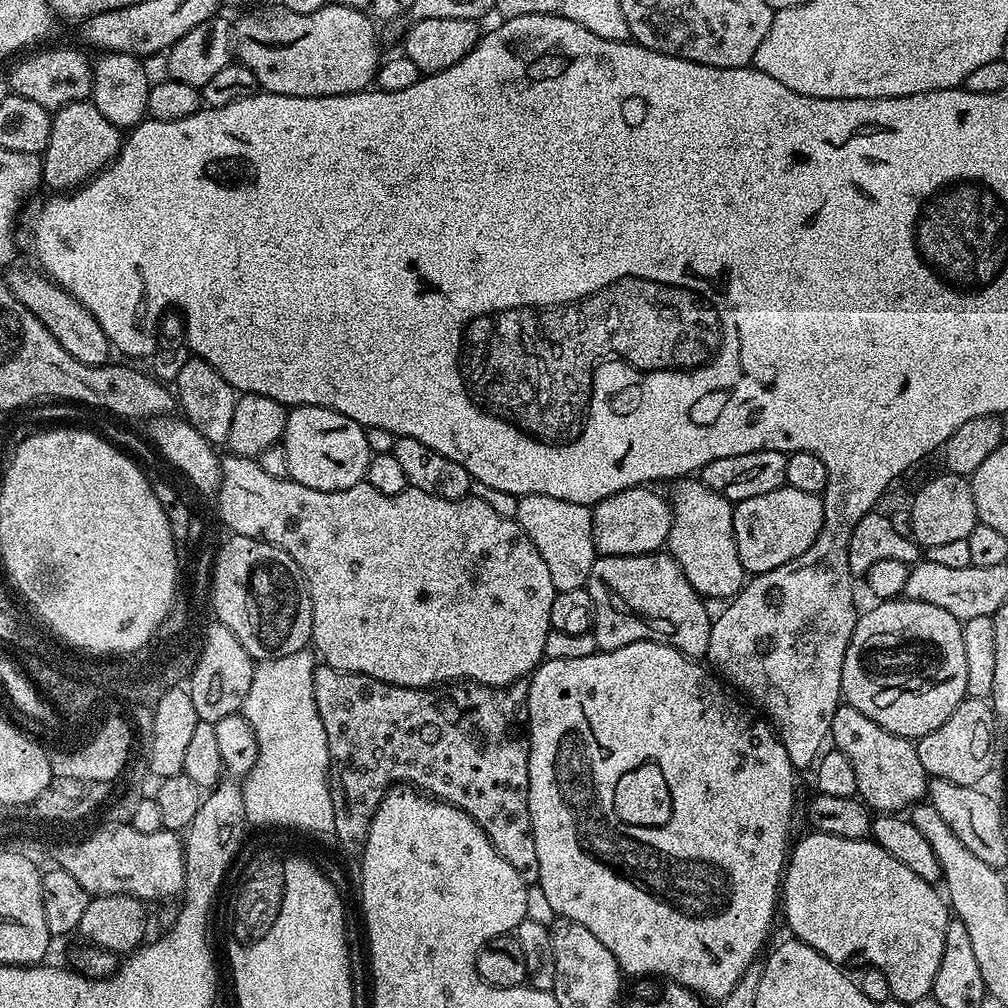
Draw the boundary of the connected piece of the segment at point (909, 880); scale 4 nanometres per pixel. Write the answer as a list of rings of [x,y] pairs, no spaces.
[[[819,830],[812,832],[810,836],[801,840],[797,848],[795,845],[795,848],[791,851],[790,861],[782,882],[782,916],[784,912],[785,918],[788,919],[788,928],[792,931],[789,933],[803,944],[818,950],[818,954],[822,954],[835,964],[843,965],[844,960],[850,959],[851,956],[865,956],[884,975],[884,980],[888,983],[889,990],[892,991],[889,992],[891,999],[899,1000],[901,1005],[911,1006],[916,1000],[925,999],[934,986],[934,978],[938,974],[938,968],[942,966],[942,958],[946,950],[946,930],[950,919],[949,905],[941,893],[941,897],[936,893],[937,885],[918,878],[918,874],[914,874],[914,870],[910,870],[910,866],[902,866],[902,862],[898,862],[898,858],[891,856],[883,846],[877,844],[873,839],[855,840],[854,838],[842,838],[834,834],[826,834]]]

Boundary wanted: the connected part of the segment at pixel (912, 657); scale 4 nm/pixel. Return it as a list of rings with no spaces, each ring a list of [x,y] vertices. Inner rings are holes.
[[[903,598],[883,599],[877,603],[877,608],[872,608],[868,613],[861,615],[856,621],[856,629],[852,635],[850,646],[846,650],[846,658],[842,662],[842,682],[840,683],[840,694],[843,703],[849,704],[854,710],[858,710],[870,722],[878,722],[890,734],[895,736],[907,736],[909,738],[919,738],[930,734],[930,730],[938,730],[950,714],[968,696],[966,690],[966,649],[962,646],[961,621],[954,618],[954,614],[946,614],[942,606],[930,606],[930,602],[918,602],[917,600],[906,600]]]

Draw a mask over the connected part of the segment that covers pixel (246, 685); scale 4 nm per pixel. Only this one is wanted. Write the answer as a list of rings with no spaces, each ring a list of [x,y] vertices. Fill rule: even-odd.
[[[221,624],[212,628],[208,648],[197,669],[195,680],[194,710],[201,721],[217,722],[227,716],[237,715],[243,709],[246,694],[250,694],[250,682],[254,678],[256,664],[252,656],[244,649],[238,638],[228,635],[227,626]]]

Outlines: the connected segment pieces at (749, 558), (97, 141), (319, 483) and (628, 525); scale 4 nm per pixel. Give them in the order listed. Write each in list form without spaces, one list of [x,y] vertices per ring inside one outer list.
[[[787,486],[758,498],[735,501],[734,538],[745,573],[769,572],[810,550],[824,525],[824,501],[817,493]]]
[[[91,99],[79,100],[73,104],[66,104],[62,108],[55,109],[52,116],[48,148],[42,153],[44,161],[43,183],[45,185],[49,184],[52,190],[76,190],[80,188],[115,161],[120,154],[121,143],[121,129],[115,128],[109,120],[102,118],[102,114]]]
[[[295,405],[286,418],[286,430],[282,437],[289,477],[297,480],[302,486],[310,486],[323,492],[346,490],[361,483],[368,475],[368,459],[374,454],[368,449],[364,430],[363,424],[354,422],[354,418],[346,418],[346,414],[338,414],[323,406]]]
[[[646,486],[627,488],[598,501],[592,511],[592,541],[601,556],[646,556],[667,545],[672,505]]]

